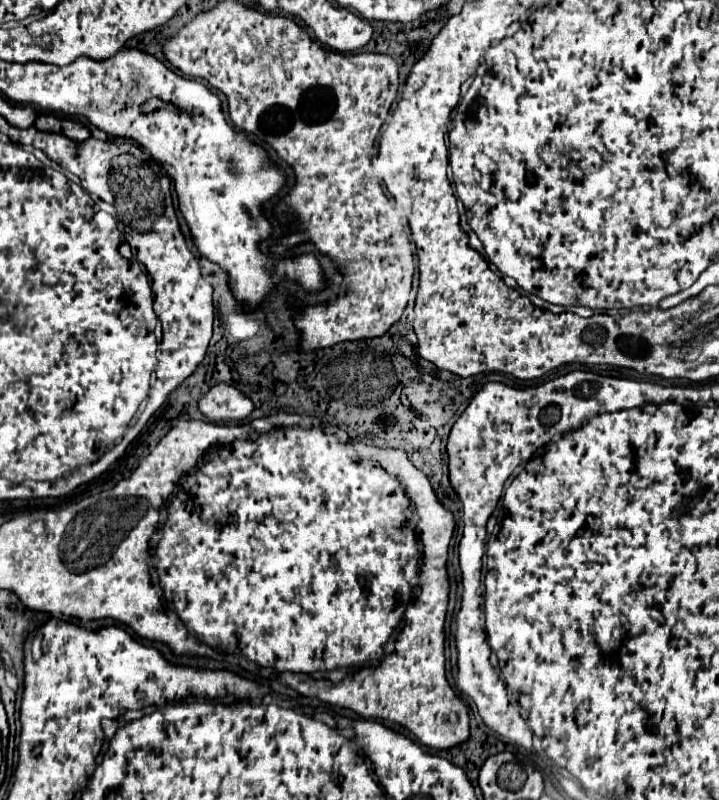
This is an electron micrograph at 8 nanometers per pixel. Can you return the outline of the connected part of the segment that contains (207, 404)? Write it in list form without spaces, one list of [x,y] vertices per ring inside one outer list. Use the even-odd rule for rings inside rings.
[[[216,384],[200,398],[200,412],[212,422],[224,420],[244,420],[254,404],[248,396],[238,392],[238,388],[230,384]]]

